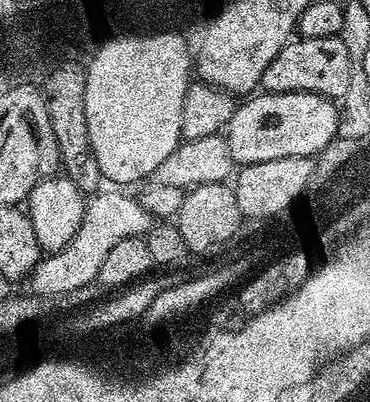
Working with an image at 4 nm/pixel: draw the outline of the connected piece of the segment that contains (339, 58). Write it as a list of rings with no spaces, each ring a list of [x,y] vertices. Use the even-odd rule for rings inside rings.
[[[339,35],[328,38],[294,38],[286,44],[264,70],[262,92],[311,92],[335,102],[347,93],[352,71],[350,56]]]

